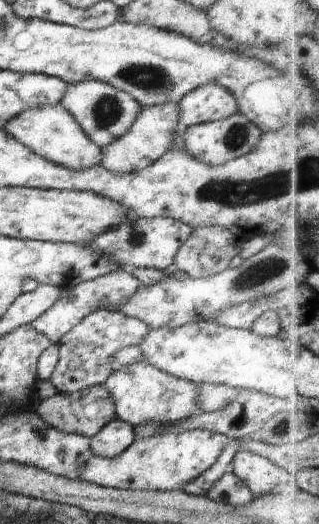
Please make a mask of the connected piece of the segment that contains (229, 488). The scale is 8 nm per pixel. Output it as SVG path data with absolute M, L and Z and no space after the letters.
M225 473L207 492L206 497L235 508L244 507L254 499L252 492L235 473Z

